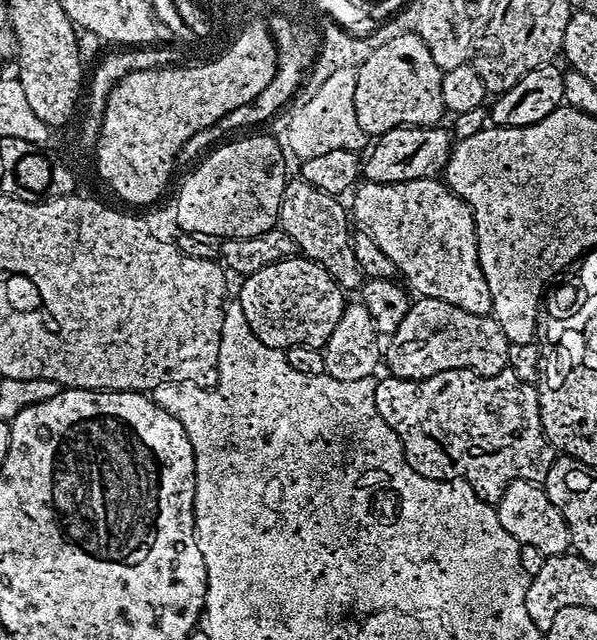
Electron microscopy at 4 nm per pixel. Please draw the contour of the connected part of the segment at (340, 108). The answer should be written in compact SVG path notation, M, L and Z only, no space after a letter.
M351 66L340 67L328 75L328 79L321 83L320 89L312 99L304 106L297 106L294 109L295 113L291 115L290 122L286 125L285 148L289 152L291 149L302 161L337 149L365 150L368 145L368 135L360 127L360 123L356 123L355 95L356 72Z

